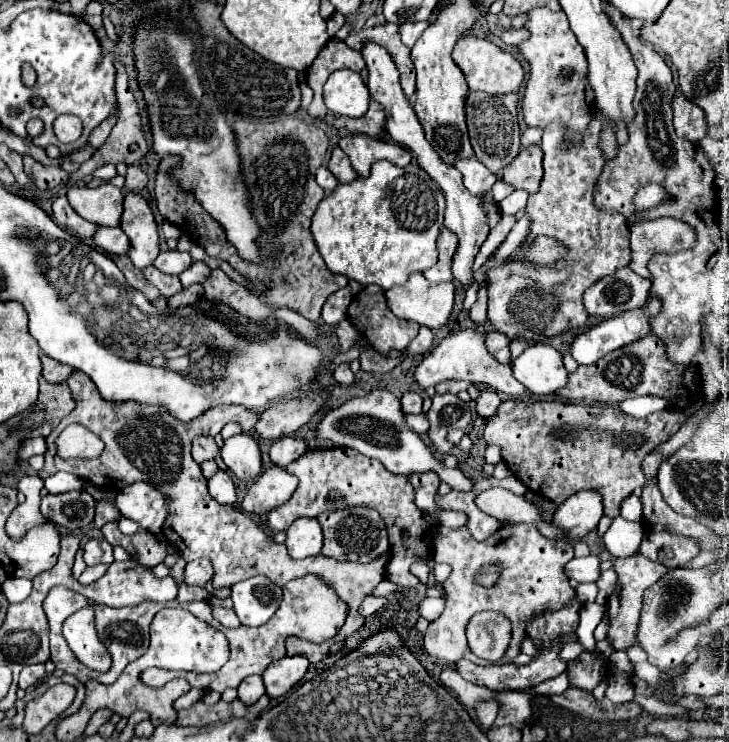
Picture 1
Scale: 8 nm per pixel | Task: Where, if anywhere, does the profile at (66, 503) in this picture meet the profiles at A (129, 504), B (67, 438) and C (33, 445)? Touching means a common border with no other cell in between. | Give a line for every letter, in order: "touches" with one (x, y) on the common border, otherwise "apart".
A: apart
B: apart
C: apart

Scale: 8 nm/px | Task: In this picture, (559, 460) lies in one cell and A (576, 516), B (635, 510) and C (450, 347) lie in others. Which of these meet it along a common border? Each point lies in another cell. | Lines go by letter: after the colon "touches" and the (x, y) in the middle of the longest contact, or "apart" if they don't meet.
A: touches (585, 491)
B: touches (622, 502)
C: touches (520, 399)

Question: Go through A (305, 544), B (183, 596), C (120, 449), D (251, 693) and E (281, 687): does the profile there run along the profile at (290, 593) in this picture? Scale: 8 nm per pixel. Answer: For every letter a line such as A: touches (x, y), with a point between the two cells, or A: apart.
A: apart
B: touches (194, 600)
C: touches (335, 594)
D: touches (248, 676)
E: touches (272, 662)

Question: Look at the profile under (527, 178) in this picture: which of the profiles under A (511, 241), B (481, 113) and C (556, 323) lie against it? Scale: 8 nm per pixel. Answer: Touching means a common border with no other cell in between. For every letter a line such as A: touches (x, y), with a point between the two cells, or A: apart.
A: apart
B: touches (510, 162)
C: touches (542, 170)

